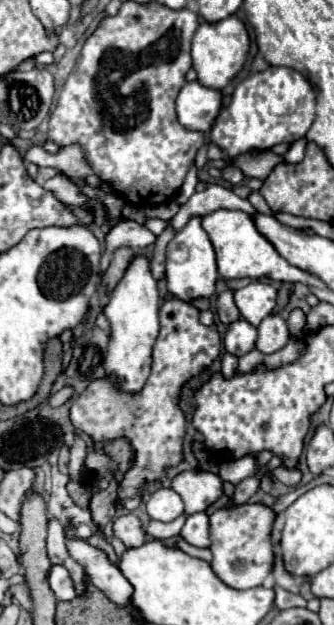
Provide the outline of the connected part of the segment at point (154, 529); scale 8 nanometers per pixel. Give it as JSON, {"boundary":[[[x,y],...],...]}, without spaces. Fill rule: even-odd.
{"boundary":[[[183,513],[181,517],[177,517],[175,521],[169,521],[169,523],[161,523],[161,521],[151,521],[151,525],[147,527],[147,535],[155,537],[155,539],[169,539],[169,537],[175,537],[181,533],[183,525],[185,525],[185,519],[187,515]]]}

